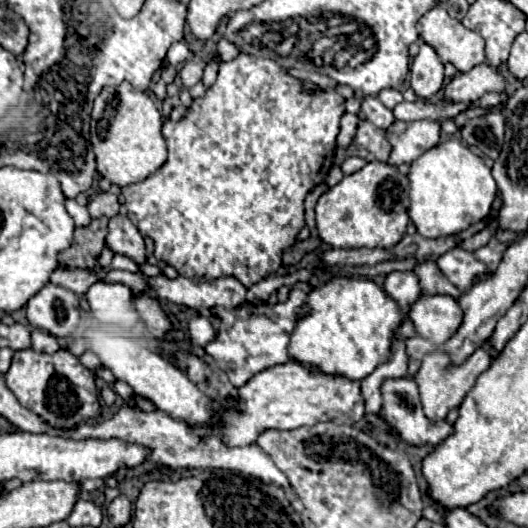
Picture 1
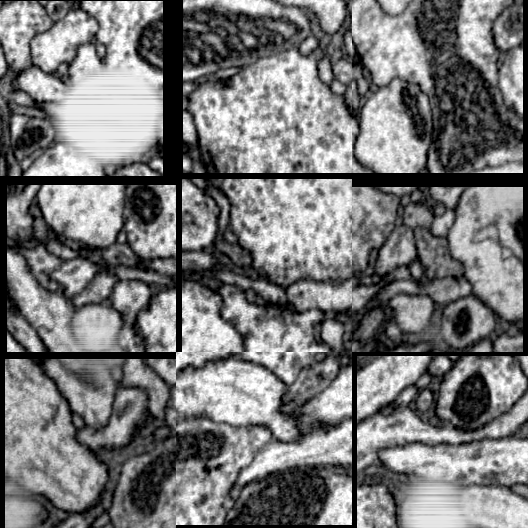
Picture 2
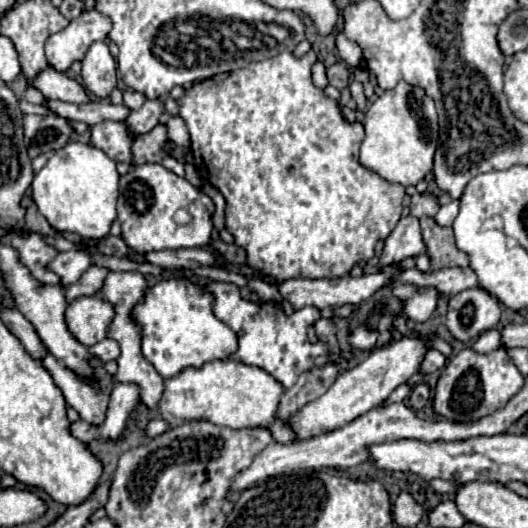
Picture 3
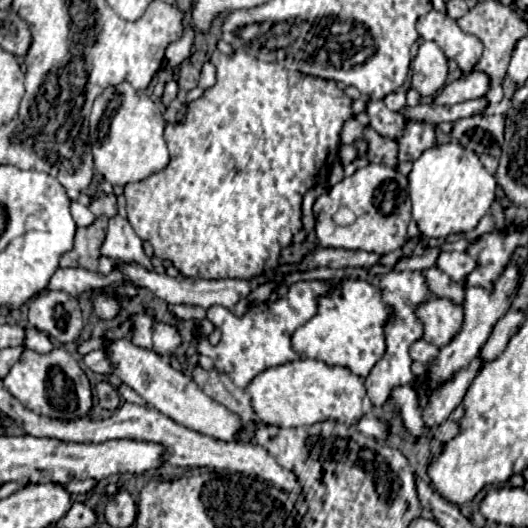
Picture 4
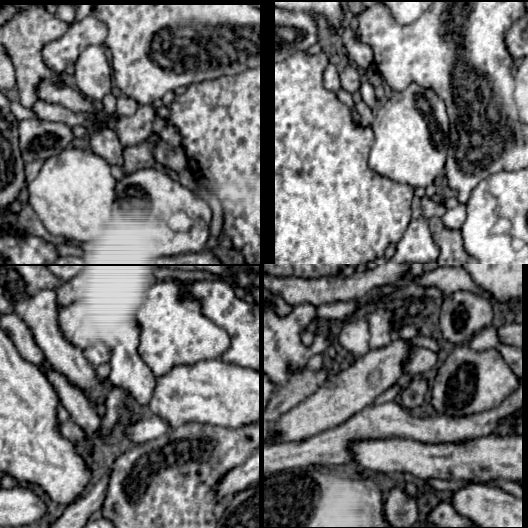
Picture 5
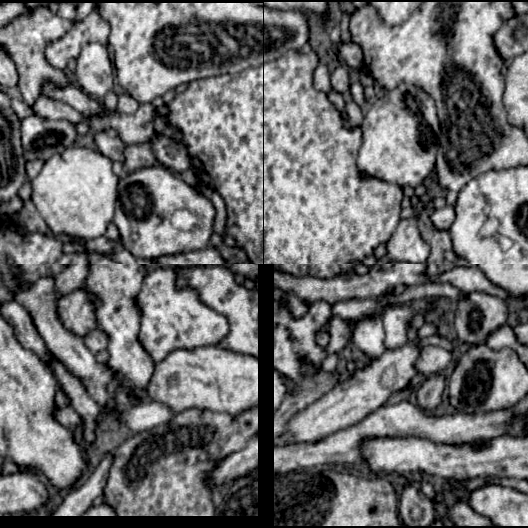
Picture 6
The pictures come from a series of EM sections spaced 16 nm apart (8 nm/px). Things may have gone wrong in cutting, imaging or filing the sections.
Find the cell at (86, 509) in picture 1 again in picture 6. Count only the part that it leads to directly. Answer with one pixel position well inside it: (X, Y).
(462, 515)

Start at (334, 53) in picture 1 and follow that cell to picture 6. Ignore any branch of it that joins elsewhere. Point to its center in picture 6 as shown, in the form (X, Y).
(175, 24)

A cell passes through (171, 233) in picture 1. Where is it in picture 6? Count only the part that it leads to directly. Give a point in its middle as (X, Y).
(277, 149)

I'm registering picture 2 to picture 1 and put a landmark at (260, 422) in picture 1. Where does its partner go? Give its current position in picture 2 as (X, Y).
(267, 419)

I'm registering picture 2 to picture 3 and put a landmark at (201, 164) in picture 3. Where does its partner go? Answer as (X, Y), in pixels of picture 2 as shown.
(208, 160)

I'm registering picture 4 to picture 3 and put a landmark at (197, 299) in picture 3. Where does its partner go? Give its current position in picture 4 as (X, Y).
(330, 299)

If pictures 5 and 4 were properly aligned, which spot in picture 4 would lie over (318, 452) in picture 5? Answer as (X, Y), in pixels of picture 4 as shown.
(203, 454)

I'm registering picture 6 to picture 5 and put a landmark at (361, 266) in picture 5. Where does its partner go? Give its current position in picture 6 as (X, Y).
(376, 265)

